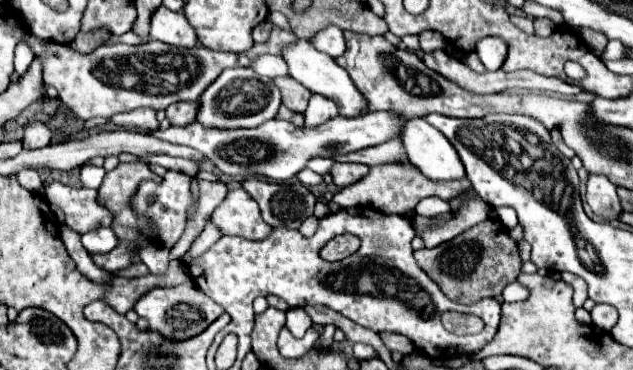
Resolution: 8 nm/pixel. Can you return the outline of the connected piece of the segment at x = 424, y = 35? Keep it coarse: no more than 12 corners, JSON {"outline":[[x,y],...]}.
{"outline":[[424,31],[419,35],[424,53],[446,46],[444,37],[437,31]]}

